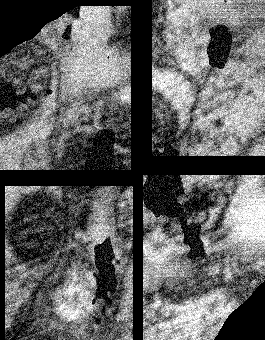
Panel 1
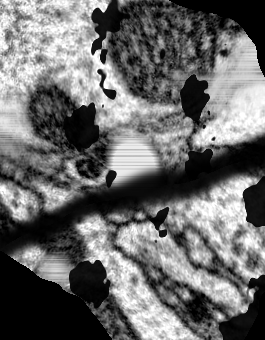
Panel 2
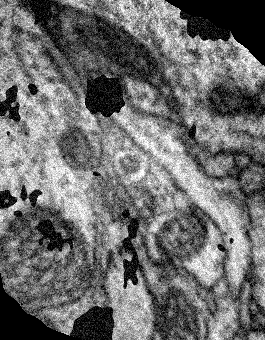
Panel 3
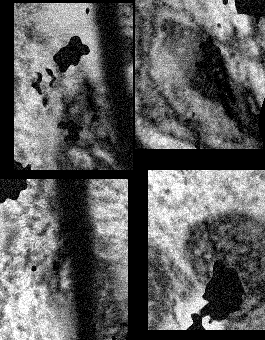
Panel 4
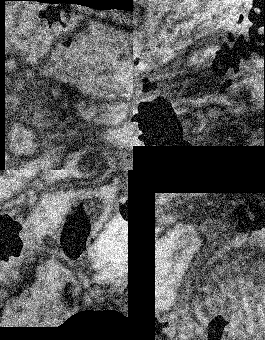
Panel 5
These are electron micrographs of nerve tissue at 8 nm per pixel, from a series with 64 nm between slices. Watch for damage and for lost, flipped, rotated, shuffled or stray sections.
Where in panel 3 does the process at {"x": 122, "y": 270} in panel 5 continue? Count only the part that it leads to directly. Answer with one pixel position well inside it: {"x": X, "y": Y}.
{"x": 128, "y": 328}

